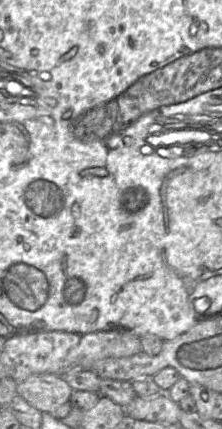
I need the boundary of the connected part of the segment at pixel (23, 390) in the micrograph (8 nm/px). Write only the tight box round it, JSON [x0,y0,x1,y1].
[16,374,73,413]

